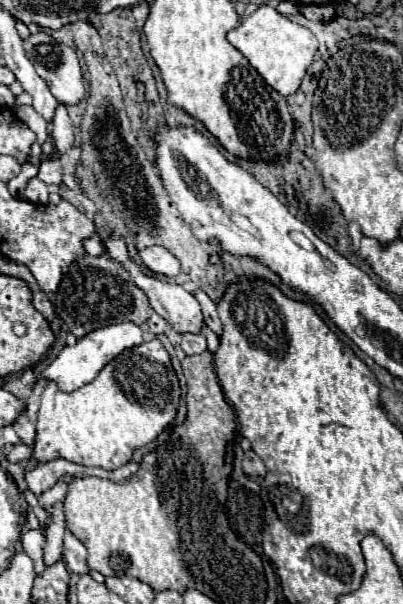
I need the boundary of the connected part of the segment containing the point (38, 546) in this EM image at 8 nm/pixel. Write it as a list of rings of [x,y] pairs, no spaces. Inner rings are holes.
[[[40,522],[40,526],[36,530],[28,530],[28,532],[22,534],[22,548],[32,558],[34,570],[38,574],[44,572],[44,556],[42,556],[44,544],[46,544],[46,538],[44,538],[44,522]]]

